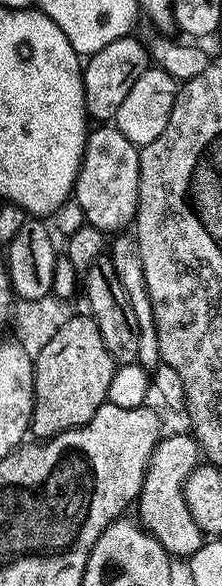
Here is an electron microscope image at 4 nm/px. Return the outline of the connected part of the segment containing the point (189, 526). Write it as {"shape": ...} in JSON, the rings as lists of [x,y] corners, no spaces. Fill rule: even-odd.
{"shape":[[[189,433],[186,434],[170,434],[158,439],[158,445],[154,448],[154,455],[150,457],[150,463],[146,466],[146,479],[142,481],[142,491],[139,492],[136,499],[137,517],[140,519],[141,525],[149,530],[151,534],[157,538],[158,543],[166,549],[167,554],[177,556],[189,556],[196,553],[204,543],[204,535],[200,529],[189,516],[182,517],[186,514],[186,501],[184,500],[184,486],[188,480],[191,472],[200,464],[200,447]],[[162,510],[166,514],[180,514],[183,518],[178,518],[175,522],[162,523]]]}

